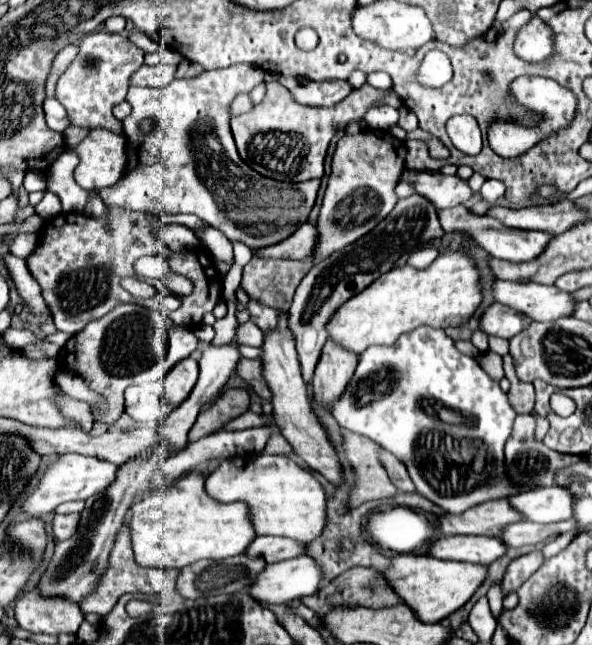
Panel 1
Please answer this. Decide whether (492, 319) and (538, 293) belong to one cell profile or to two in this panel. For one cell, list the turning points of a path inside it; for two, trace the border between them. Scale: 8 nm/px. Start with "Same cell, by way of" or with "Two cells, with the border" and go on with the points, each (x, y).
Two cells, with the border (496, 301), (500, 302), (502, 305), (510, 306), (513, 310), (518, 310), (520, 313), (526, 314), (529, 318), (532, 318), (534, 321)

